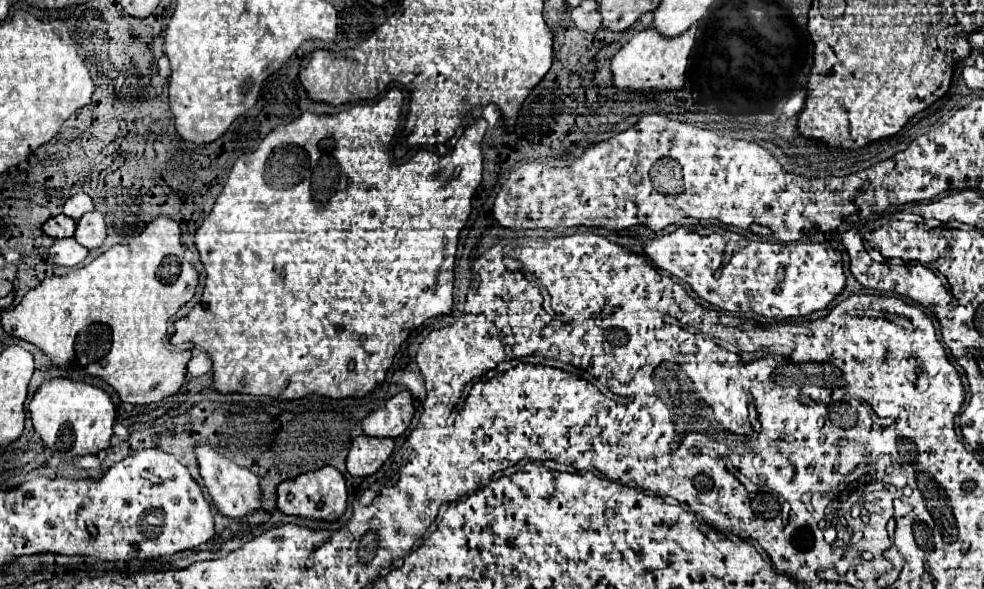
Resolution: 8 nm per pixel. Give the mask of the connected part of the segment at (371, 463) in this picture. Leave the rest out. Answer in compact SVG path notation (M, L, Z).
M360 435L352 441L346 469L354 477L366 477L380 469L380 465L388 459L394 449L392 439L378 439L370 435Z

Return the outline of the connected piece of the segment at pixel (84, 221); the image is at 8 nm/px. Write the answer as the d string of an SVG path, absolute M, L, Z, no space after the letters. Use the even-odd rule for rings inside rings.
M90 211L90 213L82 215L82 219L78 219L78 223L76 223L76 239L86 249L100 247L106 239L104 215L100 211Z

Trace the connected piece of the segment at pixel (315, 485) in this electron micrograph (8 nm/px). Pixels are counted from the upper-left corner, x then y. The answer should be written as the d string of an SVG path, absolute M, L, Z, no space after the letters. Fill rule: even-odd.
M324 465L316 471L308 471L298 475L298 479L288 479L278 485L278 507L286 515L300 515L308 519L326 519L326 521L336 521L344 509L346 509L346 483L342 473L332 467Z

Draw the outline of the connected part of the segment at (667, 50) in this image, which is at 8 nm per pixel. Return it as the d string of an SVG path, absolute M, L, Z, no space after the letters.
M696 25L676 37L660 35L654 27L638 31L614 57L612 57L612 75L614 85L620 89L682 89L686 79L688 57L694 45Z

